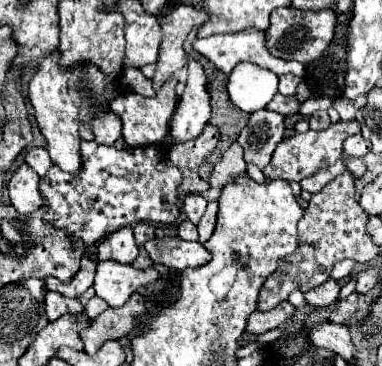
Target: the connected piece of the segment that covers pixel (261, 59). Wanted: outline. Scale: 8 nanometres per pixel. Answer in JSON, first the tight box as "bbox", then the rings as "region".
{"bbox":[194,30,304,76],"region":[[[244,30],[244,32],[236,32],[236,34],[224,34],[224,36],[210,36],[210,38],[198,38],[194,40],[194,48],[206,56],[210,62],[214,62],[224,74],[232,72],[232,66],[238,66],[240,62],[252,62],[260,68],[266,68],[278,76],[282,74],[296,74],[296,76],[304,76],[304,64],[300,62],[286,62],[282,58],[272,56],[272,52],[266,46],[266,32],[260,30]]]}

